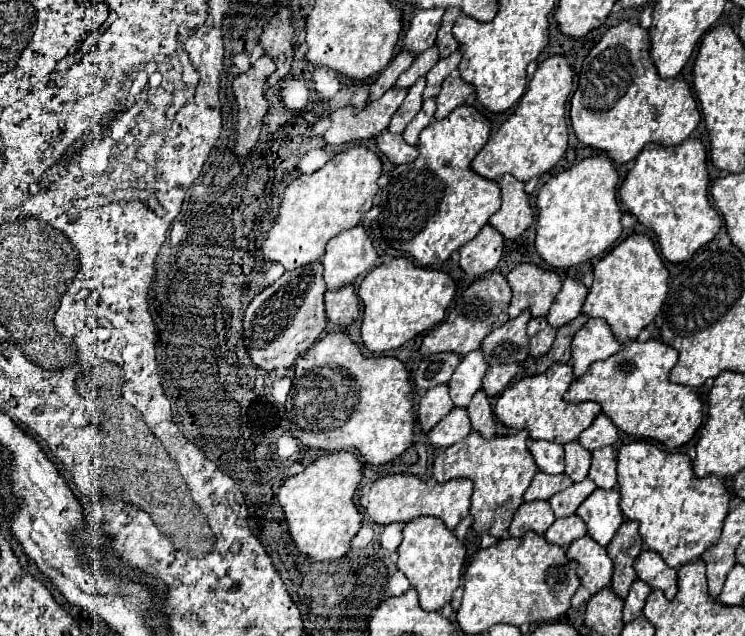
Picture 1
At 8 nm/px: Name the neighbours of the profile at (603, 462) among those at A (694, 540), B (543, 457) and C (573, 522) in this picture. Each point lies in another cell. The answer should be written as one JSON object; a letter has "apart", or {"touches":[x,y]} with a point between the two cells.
{"A":{"touches":[615,470]},"B":"apart","C":"apart"}

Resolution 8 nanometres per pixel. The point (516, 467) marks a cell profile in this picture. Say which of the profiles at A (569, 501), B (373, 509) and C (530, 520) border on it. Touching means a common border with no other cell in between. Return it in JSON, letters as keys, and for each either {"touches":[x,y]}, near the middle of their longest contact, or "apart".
{"A":"apart","B":{"touches":[459,478]},"C":{"touches":[513,515]}}

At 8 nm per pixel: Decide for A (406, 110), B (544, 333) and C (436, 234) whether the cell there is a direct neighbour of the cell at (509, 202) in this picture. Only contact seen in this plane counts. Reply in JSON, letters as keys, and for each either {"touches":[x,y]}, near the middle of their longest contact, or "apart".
{"A":"apart","B":"apart","C":{"touches":[500,202]}}

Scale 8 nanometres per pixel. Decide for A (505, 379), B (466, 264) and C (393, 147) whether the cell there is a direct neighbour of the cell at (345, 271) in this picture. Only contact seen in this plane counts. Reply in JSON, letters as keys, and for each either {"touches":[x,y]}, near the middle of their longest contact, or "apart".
{"A":"apart","B":"apart","C":"apart"}

